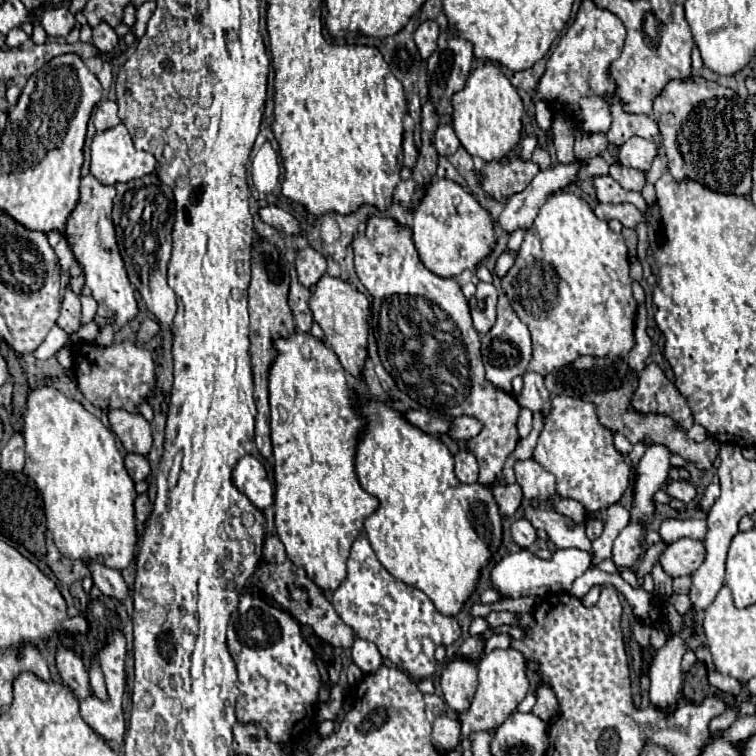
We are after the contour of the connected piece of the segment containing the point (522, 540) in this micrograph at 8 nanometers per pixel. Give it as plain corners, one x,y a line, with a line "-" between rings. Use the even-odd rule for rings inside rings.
517,518
517,520
511,524
509,532
511,532
511,538
515,540
515,544
521,546
521,548
529,548
529,546
537,540
535,528
533,528
531,522
525,520
525,518

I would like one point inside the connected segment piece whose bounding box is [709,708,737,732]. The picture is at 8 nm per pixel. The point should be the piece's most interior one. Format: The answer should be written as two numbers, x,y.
722,722

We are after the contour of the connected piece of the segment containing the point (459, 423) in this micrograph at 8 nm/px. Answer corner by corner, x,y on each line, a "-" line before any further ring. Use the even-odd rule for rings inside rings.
459,416
453,420
453,430
449,432
455,440
469,440
483,430
483,424
473,416

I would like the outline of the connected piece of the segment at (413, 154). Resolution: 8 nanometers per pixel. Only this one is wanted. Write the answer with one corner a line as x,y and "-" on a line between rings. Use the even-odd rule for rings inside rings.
413,132
403,134
403,164
407,168
413,168
417,162
417,148
413,142

